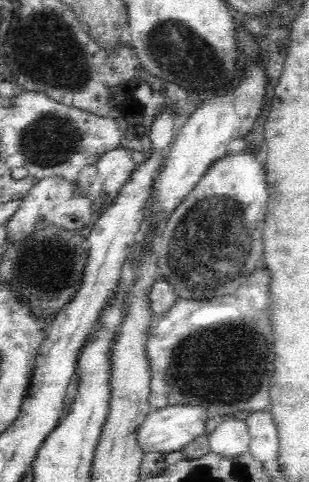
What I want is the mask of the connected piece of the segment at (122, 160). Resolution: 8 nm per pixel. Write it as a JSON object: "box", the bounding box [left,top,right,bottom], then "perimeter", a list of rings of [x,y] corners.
{"box":[95,146,137,199],"perimeter":[[[123,146],[102,153],[95,162],[103,190],[114,199],[120,187],[134,172],[137,156]]]}

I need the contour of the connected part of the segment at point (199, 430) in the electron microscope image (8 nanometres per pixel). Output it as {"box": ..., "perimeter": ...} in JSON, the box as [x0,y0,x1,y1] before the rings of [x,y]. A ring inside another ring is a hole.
{"box":[138,404,209,455],"perimeter":[[[178,404],[153,410],[141,424],[140,431],[138,432],[138,445],[143,451],[143,455],[155,452],[166,455],[170,452],[182,451],[186,444],[189,444],[198,436],[206,434],[205,424],[209,418],[207,409],[198,405],[186,404],[184,406]]]}

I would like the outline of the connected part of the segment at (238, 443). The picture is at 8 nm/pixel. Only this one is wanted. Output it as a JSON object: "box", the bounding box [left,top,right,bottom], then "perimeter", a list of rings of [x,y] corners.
{"box":[208,416,250,457],"perimeter":[[[232,416],[208,434],[211,453],[235,457],[249,451],[250,434],[243,416]]]}

